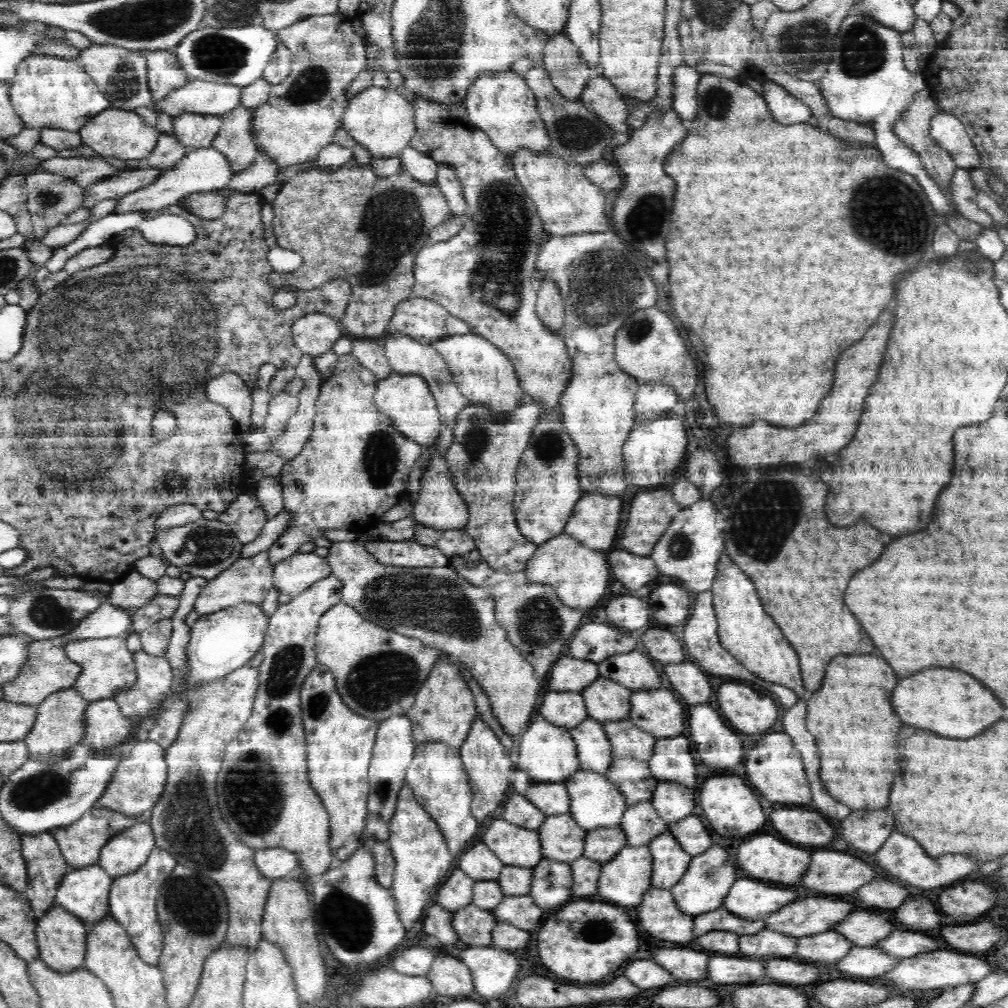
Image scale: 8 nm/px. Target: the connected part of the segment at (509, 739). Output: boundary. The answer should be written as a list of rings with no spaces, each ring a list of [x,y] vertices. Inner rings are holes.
[[[338,602],[322,614],[316,632],[316,657],[319,663],[330,669],[336,680],[336,688],[346,706],[364,718],[381,722],[385,718],[406,715],[415,702],[416,693],[427,682],[428,674],[440,660],[457,665],[472,690],[477,714],[500,739],[506,752],[514,748],[514,737],[506,734],[492,712],[491,702],[480,684],[464,668],[457,658],[446,656],[438,647],[428,646],[418,638],[385,630],[364,619],[357,610]]]

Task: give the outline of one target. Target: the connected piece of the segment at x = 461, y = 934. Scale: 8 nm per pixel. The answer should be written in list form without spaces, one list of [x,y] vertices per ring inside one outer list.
[[[472,903],[453,911],[452,927],[458,933],[459,944],[462,947],[492,947],[492,930],[498,923],[491,911]]]

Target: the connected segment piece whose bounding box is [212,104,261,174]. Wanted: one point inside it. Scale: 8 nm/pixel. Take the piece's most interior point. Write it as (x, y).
(234, 140)

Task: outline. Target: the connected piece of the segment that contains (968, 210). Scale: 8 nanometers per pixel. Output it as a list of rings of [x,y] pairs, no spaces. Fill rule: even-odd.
[[[958,167],[955,173],[952,174],[951,190],[954,191],[958,212],[964,218],[984,226],[987,233],[997,230],[998,226],[990,214],[978,207],[977,190],[972,184],[968,169]]]

